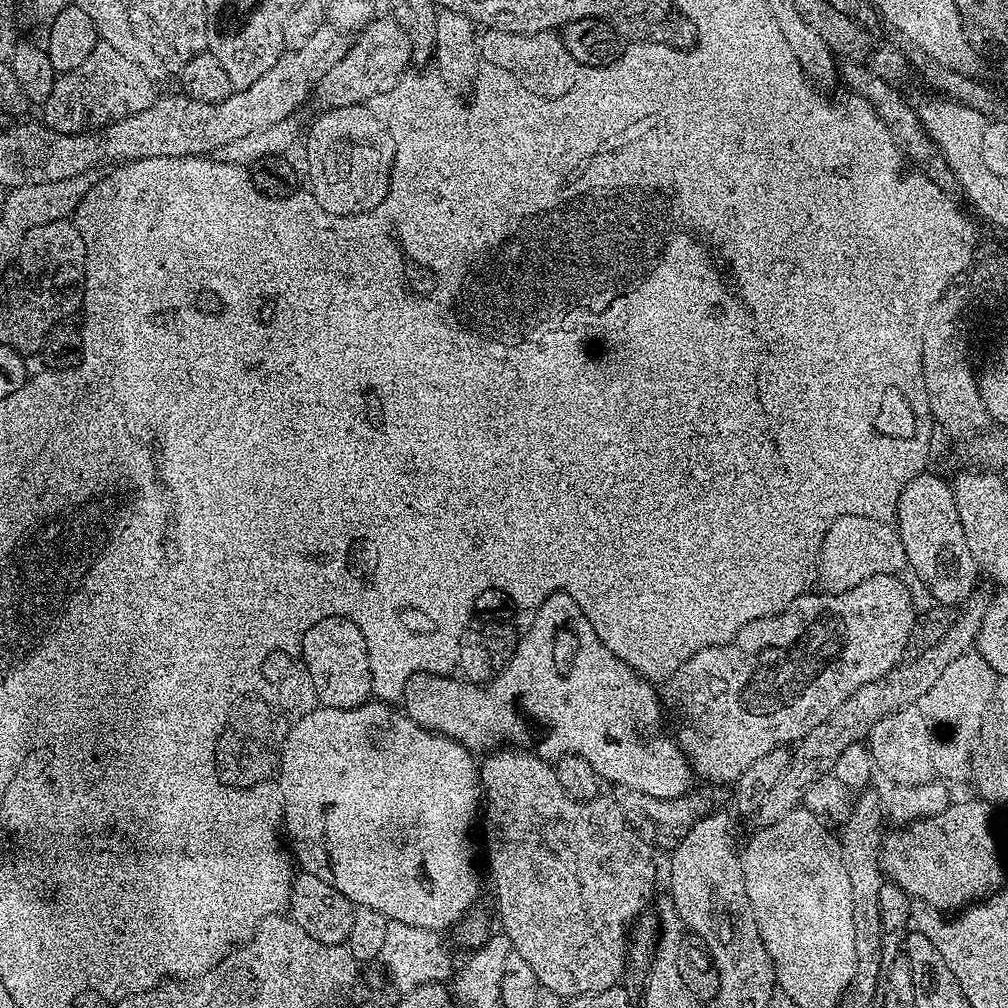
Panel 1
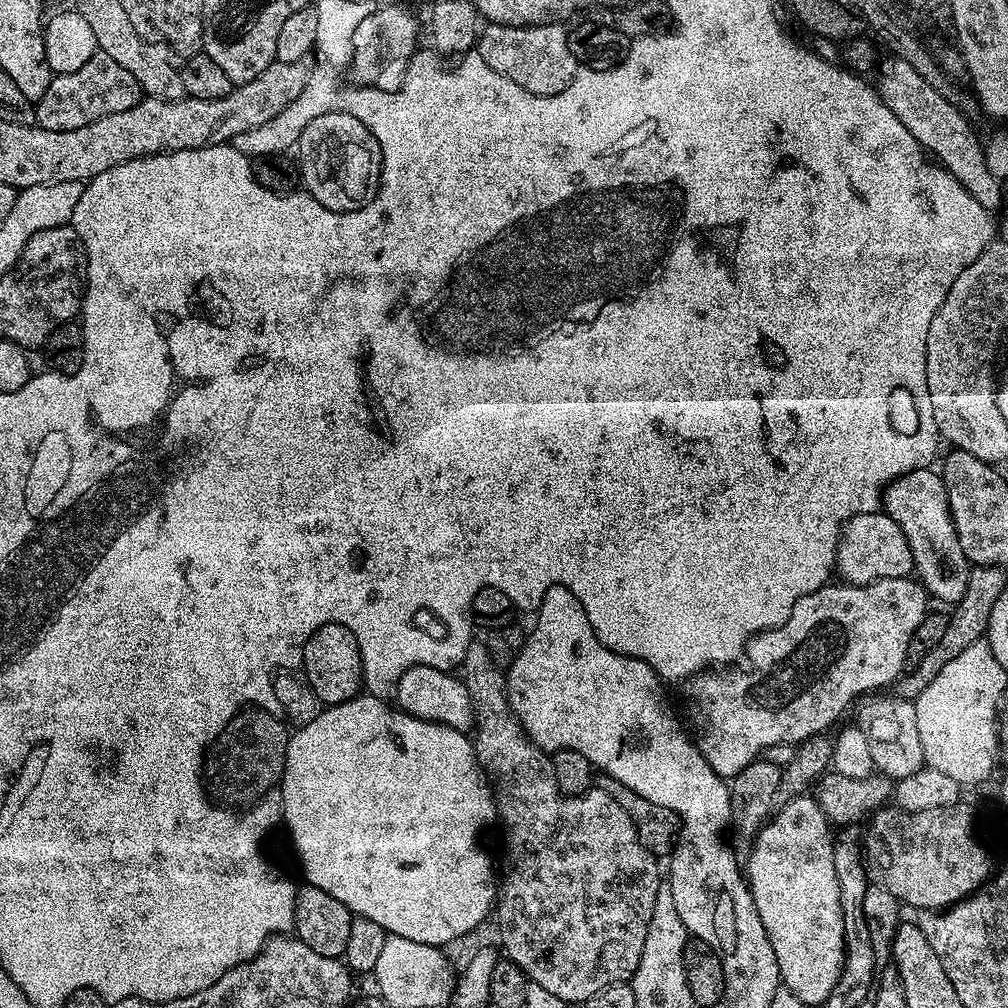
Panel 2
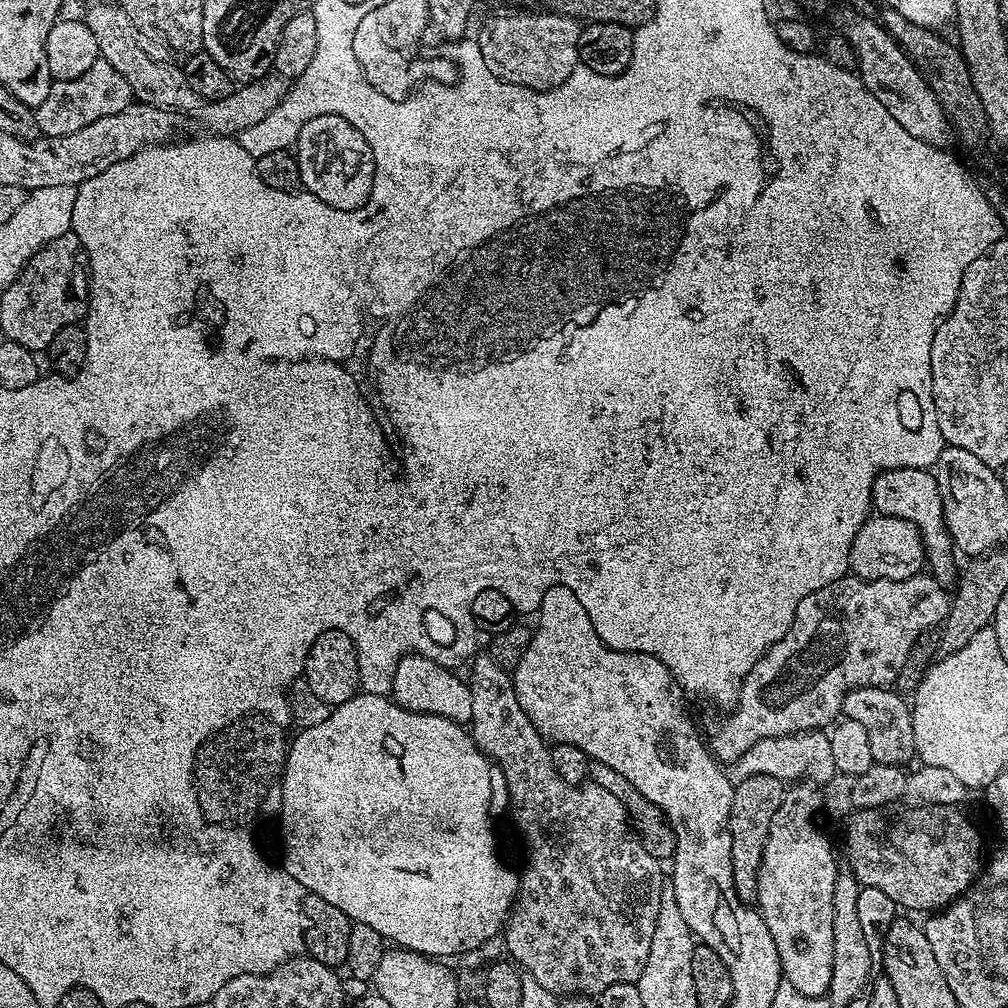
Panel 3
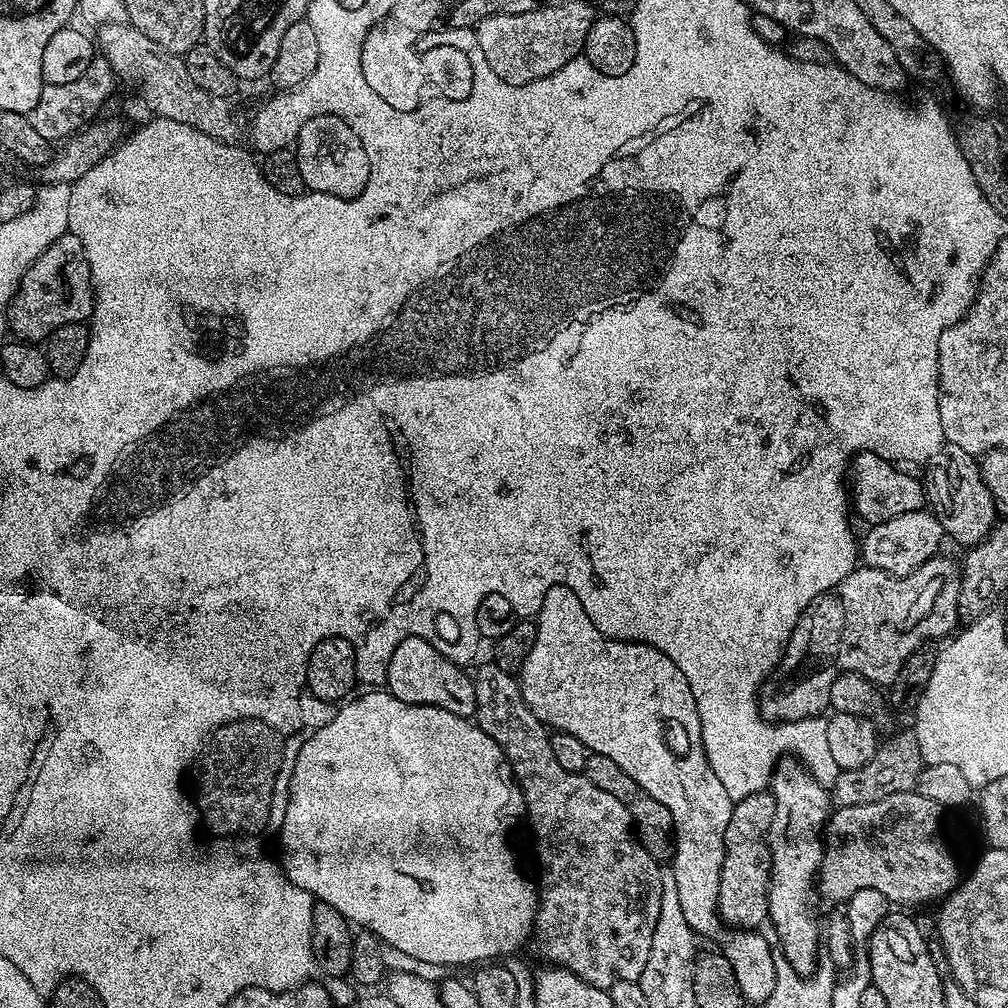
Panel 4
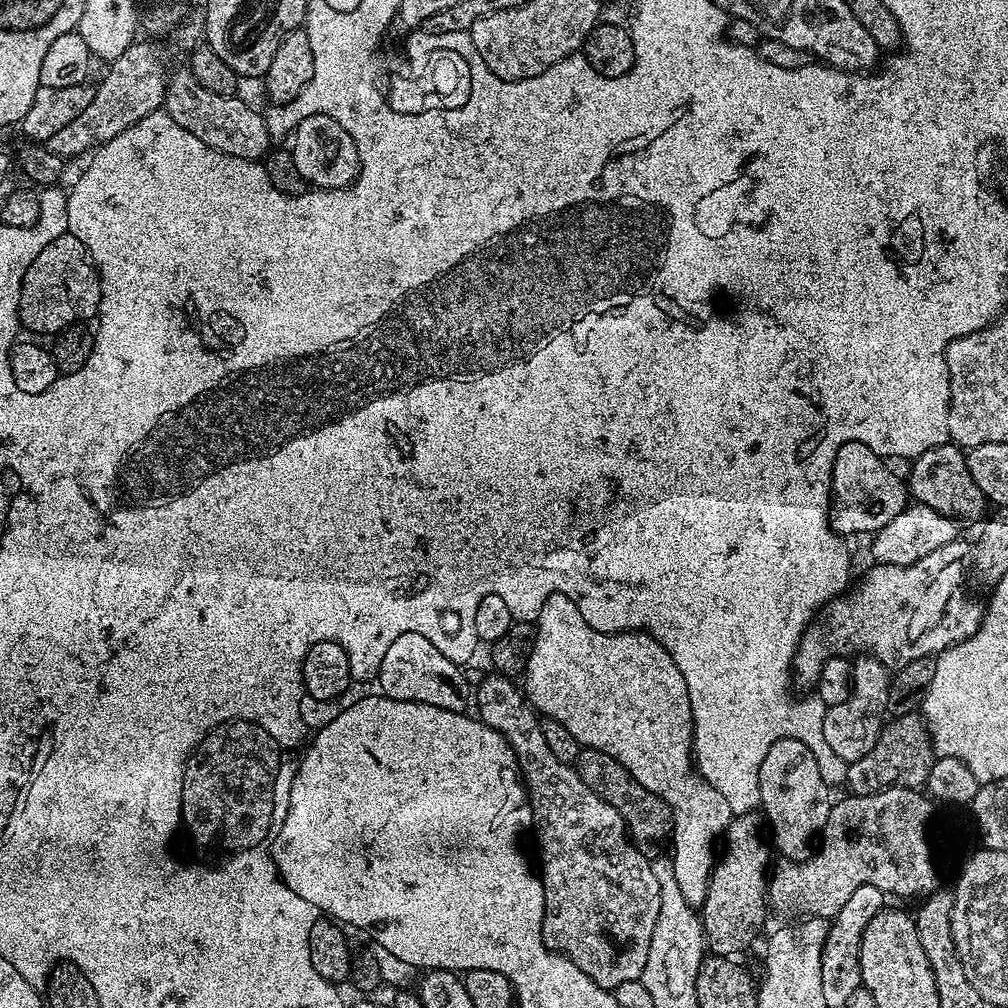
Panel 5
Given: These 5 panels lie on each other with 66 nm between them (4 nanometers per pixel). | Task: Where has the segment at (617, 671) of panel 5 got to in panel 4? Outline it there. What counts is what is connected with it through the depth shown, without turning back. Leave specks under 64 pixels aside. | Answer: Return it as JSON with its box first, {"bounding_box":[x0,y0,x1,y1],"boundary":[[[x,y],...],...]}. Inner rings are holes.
{"bounding_box":[518,584,777,1006],"boundary":[[[561,584],[550,586],[550,590],[542,598],[542,606],[534,623],[534,650],[530,650],[530,658],[526,658],[518,674],[526,706],[549,729],[574,734],[578,742],[587,746],[589,753],[610,758],[666,810],[667,819],[672,819],[672,828],[676,831],[670,870],[678,886],[678,902],[682,906],[682,914],[686,914],[686,922],[690,922],[693,932],[701,937],[716,936],[717,942],[724,944],[722,954],[728,959],[730,966],[734,966],[734,974],[745,1001],[749,1005],[760,1006],[773,993],[777,957],[772,954],[763,931],[729,930],[717,911],[724,835],[734,802],[730,794],[726,794],[726,786],[718,782],[718,774],[710,770],[710,762],[704,753],[704,728],[700,725],[691,680],[682,675],[682,670],[678,670],[678,666],[674,666],[674,662],[670,662],[670,658],[666,658],[662,650],[649,644],[638,644],[635,640],[610,640],[603,636],[594,622],[590,622],[574,590]]]}

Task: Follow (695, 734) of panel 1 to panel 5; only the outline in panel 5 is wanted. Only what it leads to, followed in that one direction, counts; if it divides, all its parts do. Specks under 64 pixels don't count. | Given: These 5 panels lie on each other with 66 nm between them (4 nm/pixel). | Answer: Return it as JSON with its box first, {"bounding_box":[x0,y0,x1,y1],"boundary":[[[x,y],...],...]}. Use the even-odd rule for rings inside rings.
{"bounding_box":[792,538,984,685],"boundary":[[[963,538],[954,539],[946,546],[938,546],[938,550],[932,551],[931,554],[926,554],[926,558],[918,558],[918,562],[914,562],[910,566],[873,563],[871,567],[872,569],[861,578],[860,585],[858,585],[856,589],[853,587],[847,594],[841,594],[837,596],[835,600],[831,600],[831,602],[826,605],[826,611],[819,617],[818,622],[809,624],[807,630],[804,631],[804,637],[800,640],[800,645],[796,647],[796,656],[792,659],[792,675],[797,685],[815,685],[822,674],[822,666],[832,656],[847,657],[849,655],[848,652],[852,652],[851,654],[871,654],[875,660],[883,662],[885,668],[895,670],[902,666],[906,666],[910,662],[914,662],[923,656],[929,658],[935,657],[937,654],[947,650],[950,646],[960,644],[967,636],[973,636],[978,630],[978,626],[984,617],[984,609],[981,601],[968,600],[968,576],[970,580],[969,541],[966,542]]]}

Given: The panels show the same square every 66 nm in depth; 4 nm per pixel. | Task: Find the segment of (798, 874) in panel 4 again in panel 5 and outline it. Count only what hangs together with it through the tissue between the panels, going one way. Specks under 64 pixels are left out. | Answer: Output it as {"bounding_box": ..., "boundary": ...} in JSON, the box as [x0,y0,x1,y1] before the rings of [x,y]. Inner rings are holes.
{"bounding_box":[760,738,834,858],"boundary":[[[782,738],[770,746],[760,767],[760,803],[767,823],[772,823],[771,843],[774,848],[776,843],[781,857],[800,858],[809,851],[812,835],[814,840],[826,818],[830,818],[834,796],[828,792],[831,792],[830,785],[822,778],[810,746],[790,738]]]}

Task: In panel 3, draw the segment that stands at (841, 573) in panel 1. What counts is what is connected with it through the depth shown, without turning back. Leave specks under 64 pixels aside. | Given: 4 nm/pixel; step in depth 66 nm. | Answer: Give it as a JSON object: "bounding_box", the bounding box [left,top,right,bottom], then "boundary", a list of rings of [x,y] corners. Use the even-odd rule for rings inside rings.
{"bounding_box":[850,515,926,580],"boundary":[[[873,515],[864,521],[864,525],[856,532],[850,553],[851,575],[861,580],[905,580],[911,576],[919,576],[926,568],[926,545],[920,531],[910,522],[897,516]]]}

